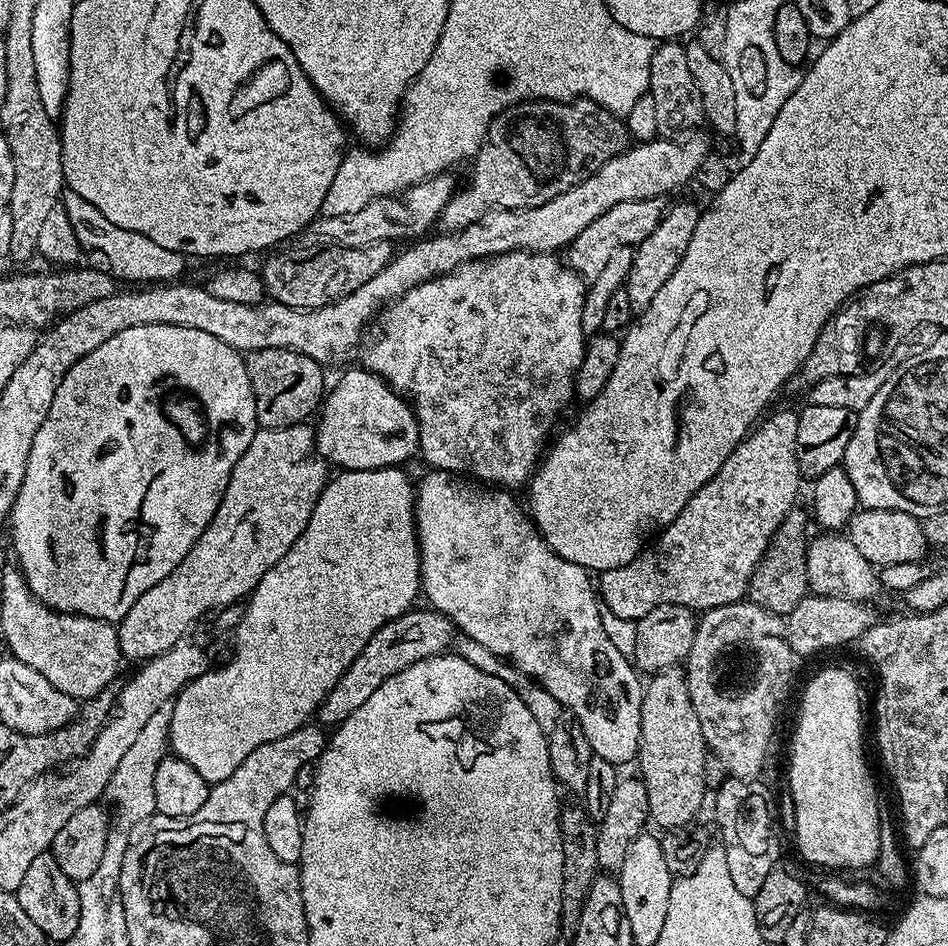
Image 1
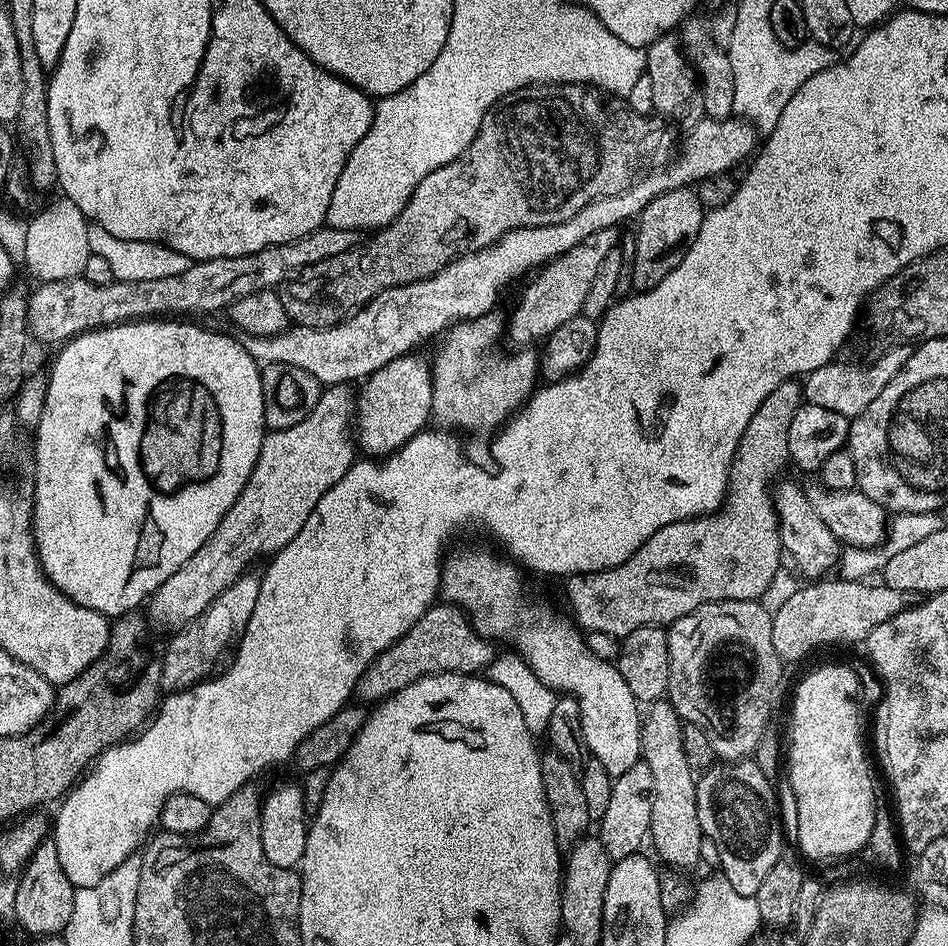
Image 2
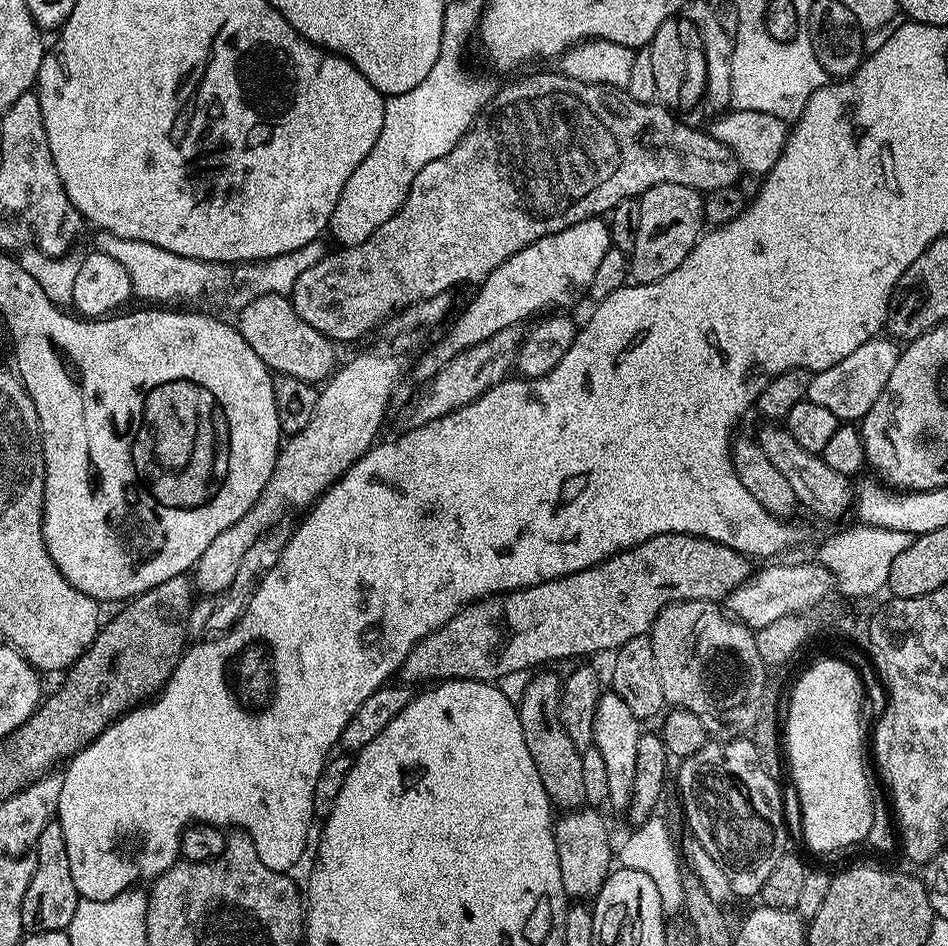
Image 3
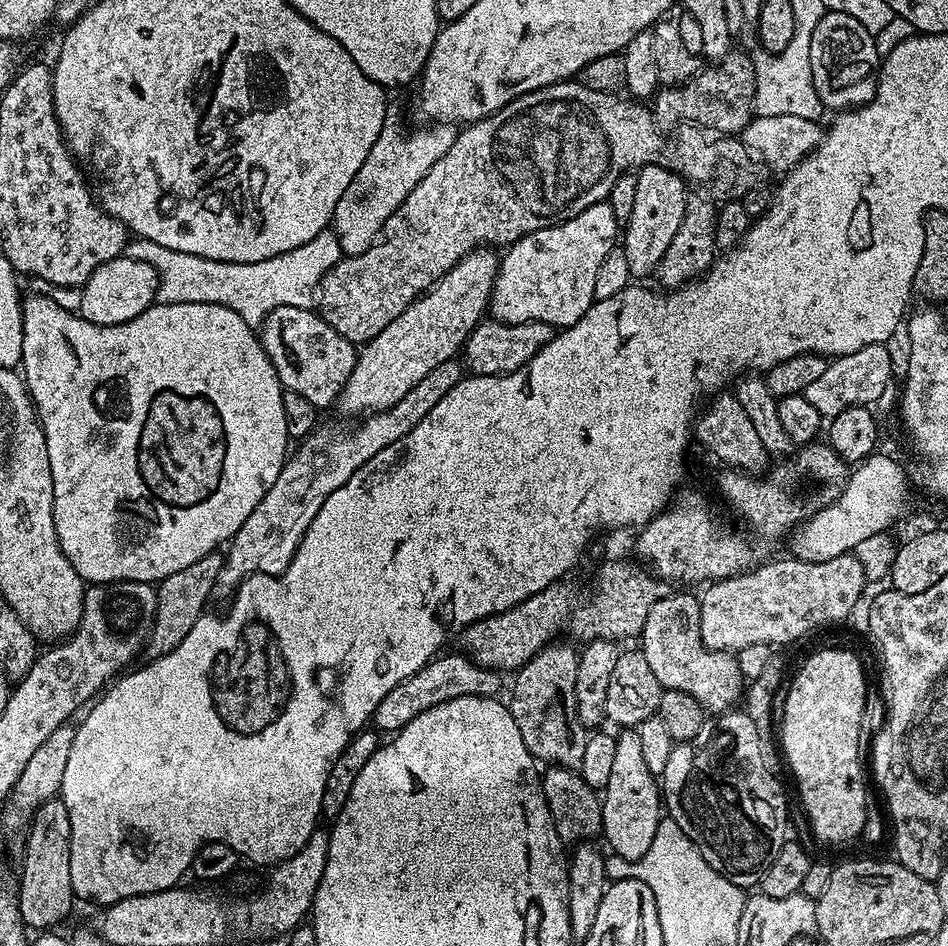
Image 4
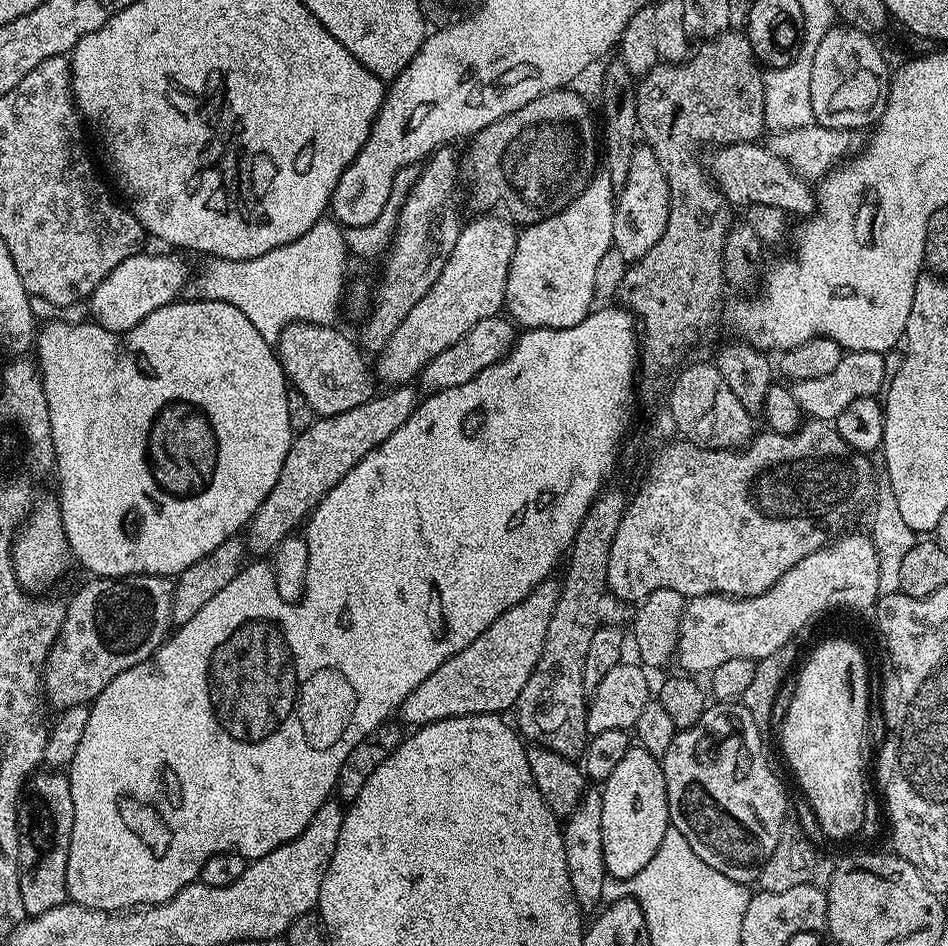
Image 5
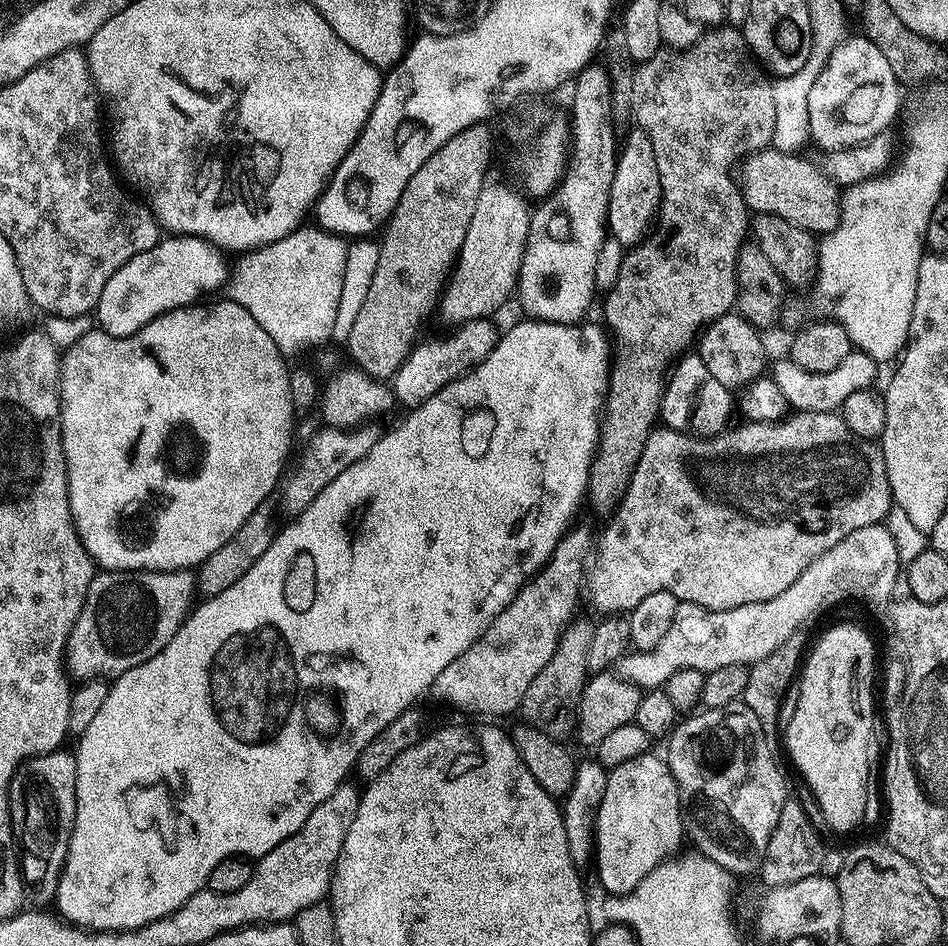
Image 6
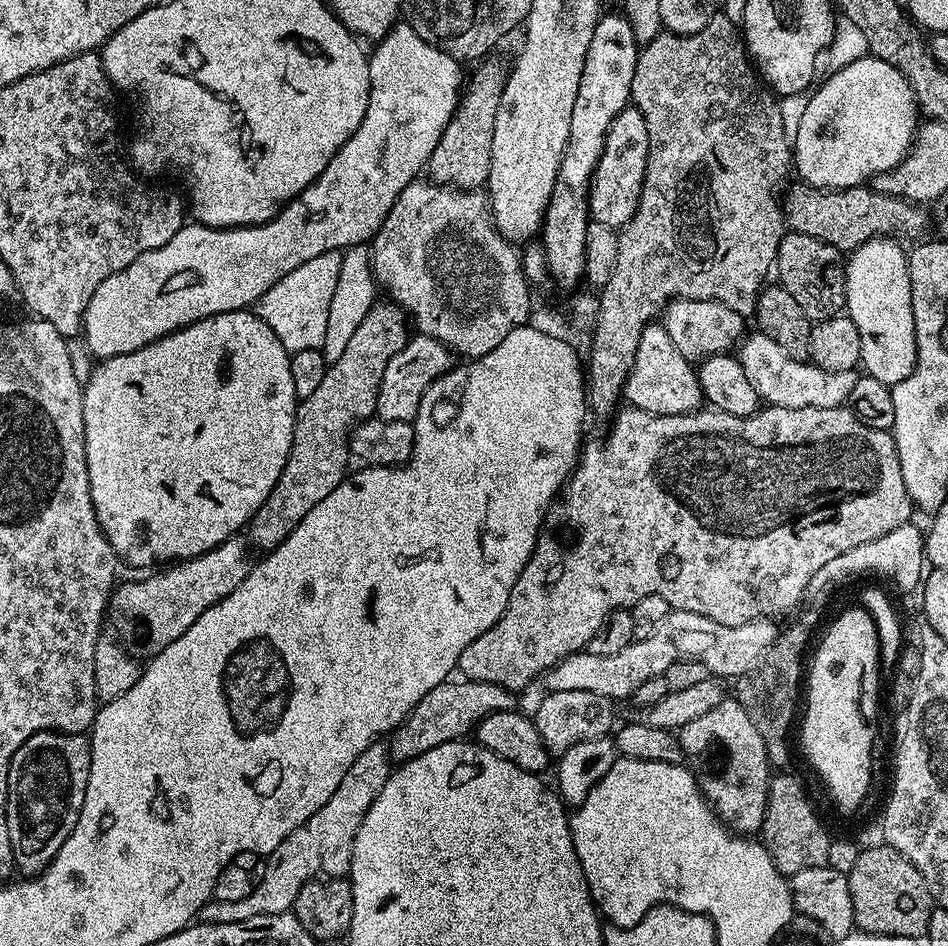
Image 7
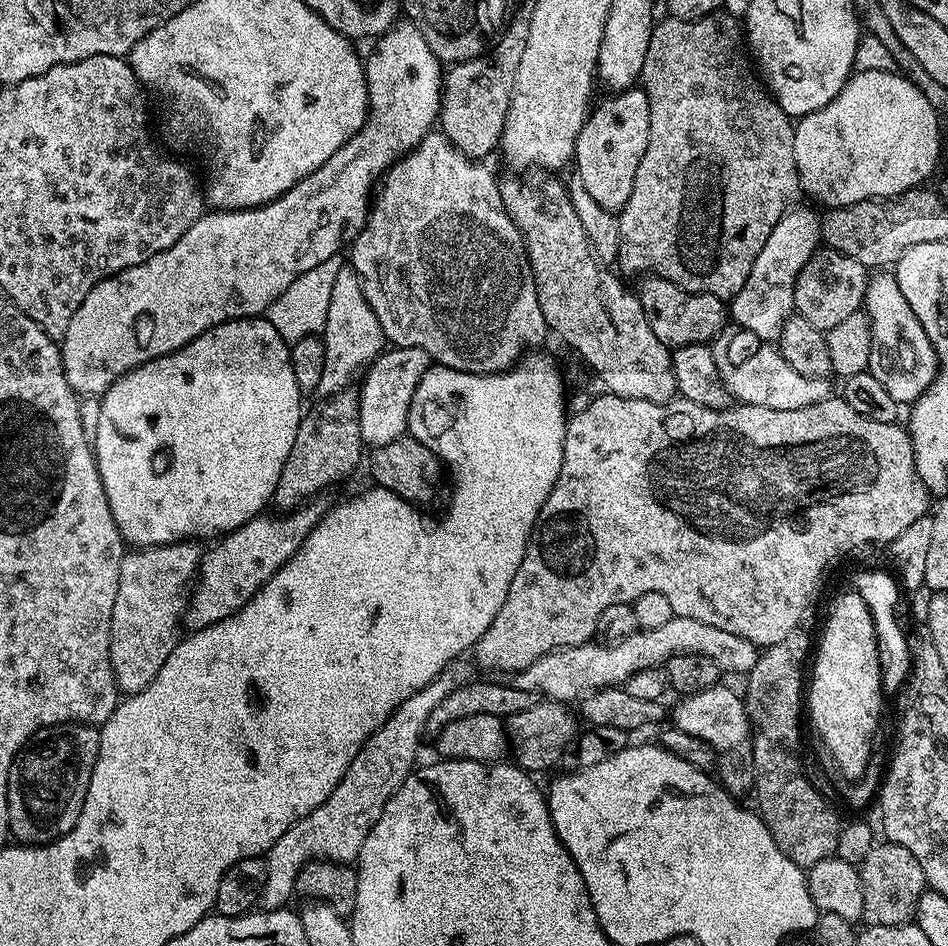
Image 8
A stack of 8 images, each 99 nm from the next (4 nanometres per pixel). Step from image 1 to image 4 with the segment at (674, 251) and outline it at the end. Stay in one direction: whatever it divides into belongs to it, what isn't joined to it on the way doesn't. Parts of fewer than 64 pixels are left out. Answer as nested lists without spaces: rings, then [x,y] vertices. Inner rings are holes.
[[[663,163],[645,164],[635,173],[634,210],[626,221],[622,232],[622,251],[626,254],[626,262],[630,266],[633,278],[651,277],[662,262],[670,242],[674,242],[674,234],[678,234],[678,226],[684,221],[684,211],[688,205],[689,193],[684,192],[686,184],[677,173]]]

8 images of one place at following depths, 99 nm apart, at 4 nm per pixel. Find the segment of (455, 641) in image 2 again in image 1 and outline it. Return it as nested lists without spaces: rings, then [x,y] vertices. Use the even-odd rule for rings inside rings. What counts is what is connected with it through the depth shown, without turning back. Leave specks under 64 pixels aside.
[[[409,610],[397,620],[386,622],[366,641],[358,658],[350,662],[340,681],[329,690],[321,702],[318,709],[321,725],[335,726],[342,723],[346,718],[350,718],[350,714],[354,714],[354,710],[358,710],[358,706],[370,699],[370,694],[374,694],[374,690],[378,690],[378,686],[382,686],[386,678],[394,678],[394,674],[414,666],[414,662],[447,653],[453,647],[454,625],[451,620],[447,620],[441,612],[435,610],[416,611]]]

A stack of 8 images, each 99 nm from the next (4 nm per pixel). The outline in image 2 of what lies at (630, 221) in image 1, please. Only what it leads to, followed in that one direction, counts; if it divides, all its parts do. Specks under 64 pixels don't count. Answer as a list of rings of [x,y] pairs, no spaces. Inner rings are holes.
[[[616,228],[598,230],[596,234],[590,234],[583,244],[574,246],[539,269],[527,281],[529,284],[525,286],[512,318],[506,322],[506,340],[508,336],[509,342],[516,344],[512,346],[524,350],[532,346],[535,340],[543,341],[551,332],[558,330],[562,322],[570,322],[570,318],[581,315],[586,294],[590,294],[590,286],[594,286],[594,278],[598,278],[602,262],[613,255],[620,238],[621,233]]]

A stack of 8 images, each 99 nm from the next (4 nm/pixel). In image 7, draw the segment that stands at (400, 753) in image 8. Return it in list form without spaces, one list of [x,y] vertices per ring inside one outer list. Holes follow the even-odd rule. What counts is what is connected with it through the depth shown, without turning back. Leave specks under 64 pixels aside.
[[[383,743],[370,745],[358,759],[354,766],[346,770],[338,790],[330,794],[326,806],[322,806],[294,834],[290,834],[284,841],[268,853],[264,865],[266,874],[262,874],[262,882],[242,902],[222,902],[215,898],[204,905],[198,913],[199,919],[206,924],[229,924],[242,922],[246,918],[255,916],[280,916],[291,909],[294,898],[298,898],[298,890],[317,878],[344,878],[352,865],[354,854],[354,838],[358,834],[358,826],[362,826],[362,818],[366,818],[366,810],[378,798],[378,790],[386,786],[386,778],[390,771],[388,749]]]

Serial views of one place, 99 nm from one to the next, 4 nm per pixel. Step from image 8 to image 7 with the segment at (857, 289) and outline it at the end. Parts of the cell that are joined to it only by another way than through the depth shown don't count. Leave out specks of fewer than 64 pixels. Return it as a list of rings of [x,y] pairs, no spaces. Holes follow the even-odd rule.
[[[793,231],[785,233],[780,240],[774,265],[776,275],[780,278],[779,285],[793,295],[794,302],[813,322],[828,320],[845,309],[845,267],[846,262],[839,248]]]

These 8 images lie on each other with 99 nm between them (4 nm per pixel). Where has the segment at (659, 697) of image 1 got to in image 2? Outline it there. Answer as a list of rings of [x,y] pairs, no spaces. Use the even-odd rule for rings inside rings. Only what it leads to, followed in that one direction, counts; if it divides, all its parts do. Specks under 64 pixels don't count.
[[[661,698],[647,709],[640,730],[640,751],[643,763],[650,766],[654,774],[652,791],[652,813],[650,814],[650,844],[665,861],[667,867],[689,870],[700,860],[700,847],[706,844],[704,831],[698,822],[696,801],[697,773],[684,749],[684,724],[674,706]]]

